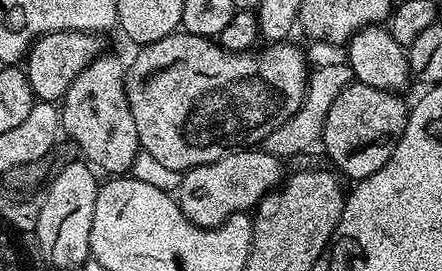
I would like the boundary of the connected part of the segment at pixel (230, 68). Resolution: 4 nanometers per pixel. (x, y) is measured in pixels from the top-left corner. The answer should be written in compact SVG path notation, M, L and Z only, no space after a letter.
M182 30L174 32L172 36L161 38L161 42L142 45L136 51L139 53L132 58L131 64L129 60L125 68L129 110L133 114L133 122L137 122L137 138L139 139L140 149L153 154L153 158L157 158L157 162L162 162L164 166L169 166L169 170L182 174L191 168L205 166L209 162L217 162L228 152L242 149L244 146L258 145L265 140L267 135L273 134L287 119L290 119L298 112L303 100L306 98L309 65L307 66L307 60L303 57L302 50L294 48L291 42L271 42L263 47L267 48L261 49L262 47L260 47L258 50L250 52L230 52L225 50L214 39L205 36L194 36Z

